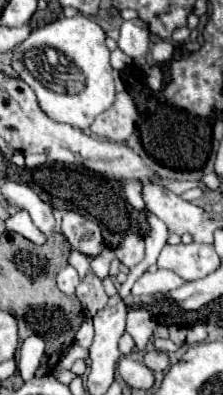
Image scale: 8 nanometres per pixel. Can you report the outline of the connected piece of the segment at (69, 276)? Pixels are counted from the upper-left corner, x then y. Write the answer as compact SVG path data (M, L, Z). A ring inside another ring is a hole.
M67 265L65 269L59 271L59 275L57 275L57 287L59 287L65 295L75 295L77 283L79 283L79 277L77 277L75 269L71 269L71 265Z

